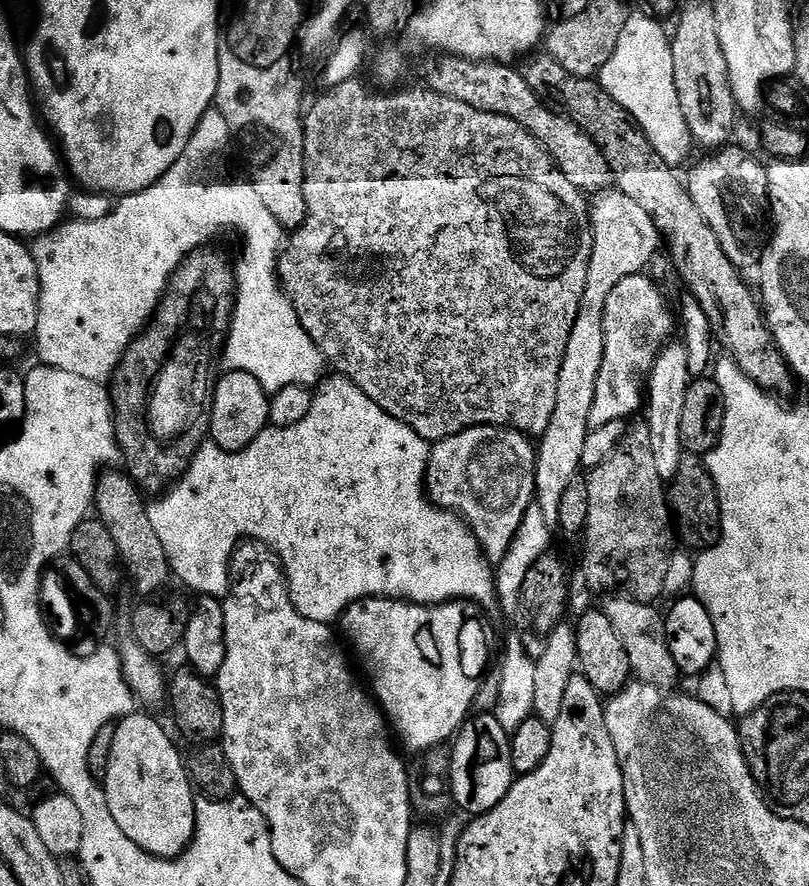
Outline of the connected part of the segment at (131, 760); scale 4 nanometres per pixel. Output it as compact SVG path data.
M140 715L125 716L116 724L114 746L110 749L110 766L103 774L102 787L110 806L110 814L114 814L114 822L118 822L122 834L126 834L130 842L134 842L150 855L171 860L184 854L196 834L198 796L194 791L192 778L188 775L185 753L176 749L167 730L154 717Z

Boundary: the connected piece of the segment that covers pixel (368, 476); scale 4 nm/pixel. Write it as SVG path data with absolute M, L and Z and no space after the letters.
M332 374L332 377L330 377L320 389L318 387L315 389L312 397L312 405L310 406L310 414L306 414L306 418L302 418L302 422L298 422L289 428L274 428L271 426L264 428L262 434L258 434L258 438L254 438L254 442L250 442L250 446L246 446L240 452L227 452L226 450L222 450L217 444L205 442L197 452L194 452L188 469L186 469L183 476L179 477L179 479L177 479L175 483L163 493L163 495L156 498L161 498L161 500L156 500L154 502L152 500L151 503L148 504L150 521L151 525L154 526L155 533L158 534L159 541L162 542L162 547L166 555L168 555L171 575L175 577L176 580L177 578L180 579L186 587L193 588L193 590L196 591L196 594L199 594L200 596L223 598L228 595L230 591L230 565L232 563L232 553L236 551L241 542L248 541L267 544L269 549L275 553L283 567L284 575L288 577L288 591L292 594L292 605L294 605L310 622L318 622L319 624L326 624L329 626L335 625L340 617L344 615L344 611L347 610L352 603L356 600L365 600L371 596L384 596L388 600L409 600L411 604L449 604L452 600L462 600L481 606L487 606L487 604L491 604L491 606L495 605L497 603L496 572L488 557L485 556L484 551L481 550L480 543L476 541L476 536L468 529L467 522L465 522L461 516L456 515L455 512L448 511L446 508L437 508L426 495L426 477L428 474L429 455L429 441L424 440L413 430L413 428L406 426L398 418L386 414L386 410L382 410L382 406L375 404L353 380L349 380L346 376Z

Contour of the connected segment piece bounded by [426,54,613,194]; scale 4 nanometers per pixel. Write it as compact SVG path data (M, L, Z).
M451 54L439 57L428 70L427 87L433 92L466 102L474 110L498 114L523 126L552 156L562 174L585 194L599 194L613 183L612 171L602 150L563 111L544 105L545 101L528 88L523 71L504 62L468 60Z

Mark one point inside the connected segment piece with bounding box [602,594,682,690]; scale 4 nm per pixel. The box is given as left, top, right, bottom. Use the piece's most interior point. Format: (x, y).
(641, 626)

